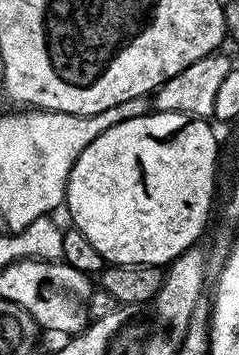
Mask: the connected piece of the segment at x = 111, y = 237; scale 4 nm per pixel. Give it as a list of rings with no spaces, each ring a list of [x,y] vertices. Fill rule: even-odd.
[[[148,111],[147,114],[136,115],[128,121],[117,123],[109,127],[77,159],[73,171],[67,180],[67,196],[65,209],[71,212],[70,224],[79,229],[80,235],[88,240],[88,243],[103,257],[104,262],[112,265],[158,265],[166,267],[180,257],[186,249],[191,248],[200,240],[203,228],[207,225],[207,216],[211,213],[211,196],[215,193],[215,160],[219,157],[219,145],[215,142],[215,133],[211,130],[212,122],[202,117],[191,117],[187,113],[157,113]]]

